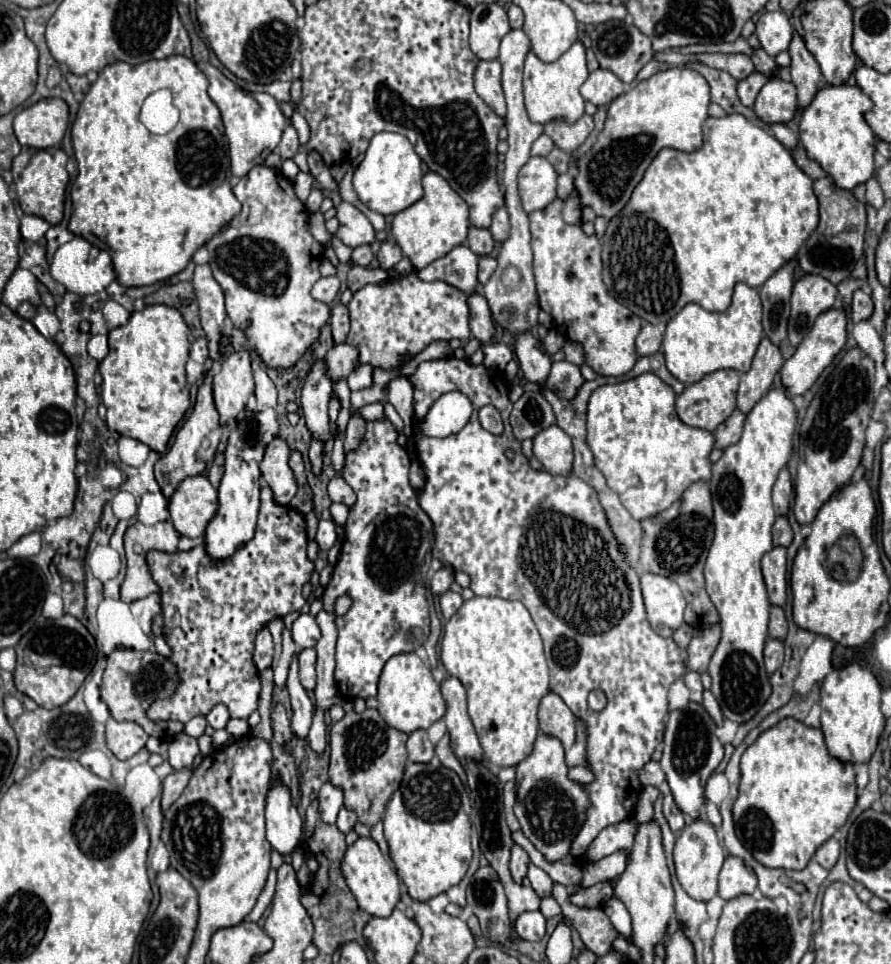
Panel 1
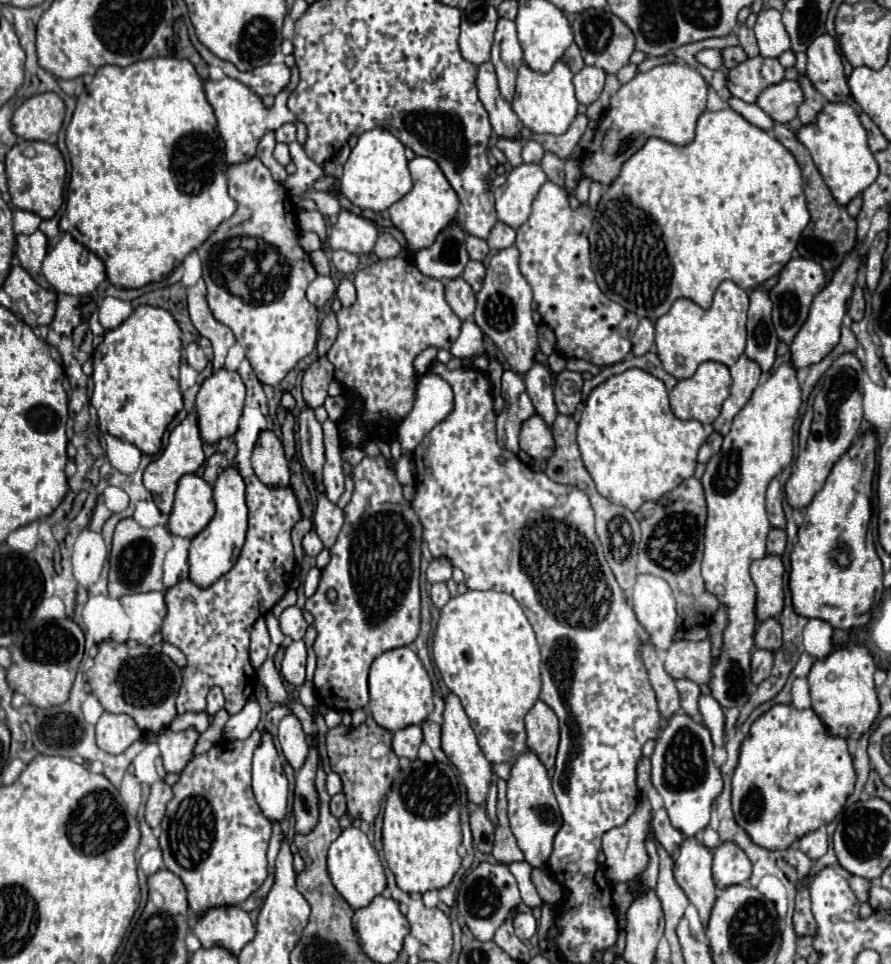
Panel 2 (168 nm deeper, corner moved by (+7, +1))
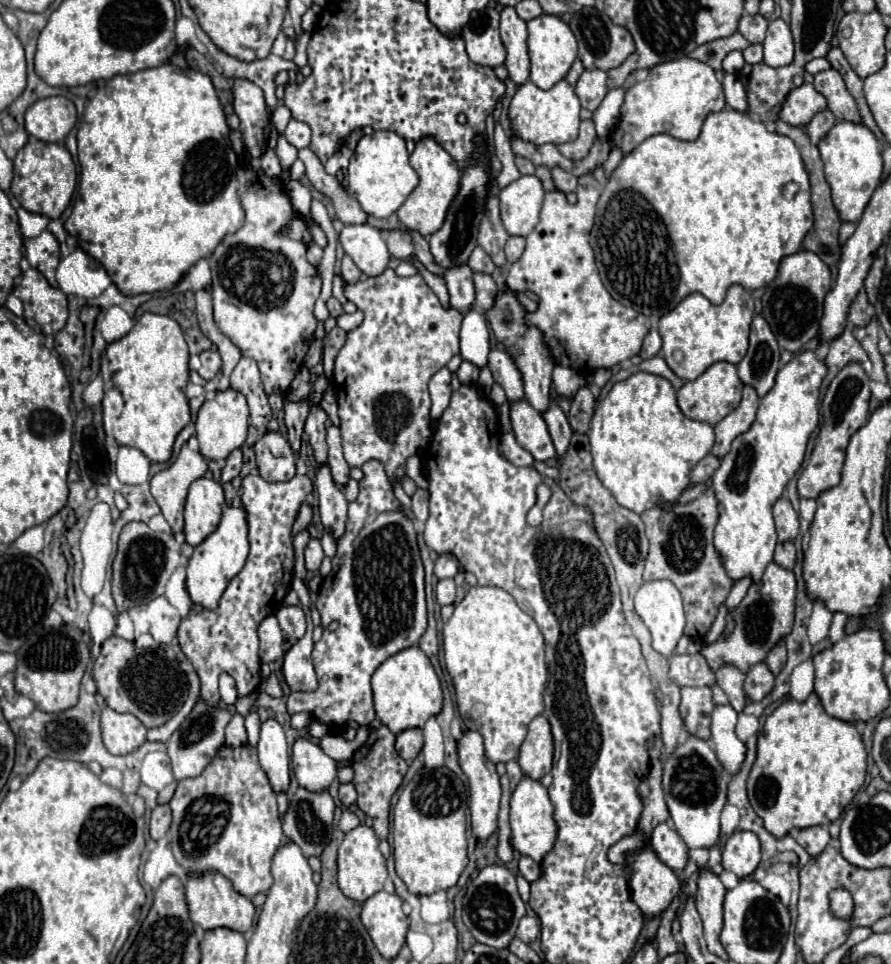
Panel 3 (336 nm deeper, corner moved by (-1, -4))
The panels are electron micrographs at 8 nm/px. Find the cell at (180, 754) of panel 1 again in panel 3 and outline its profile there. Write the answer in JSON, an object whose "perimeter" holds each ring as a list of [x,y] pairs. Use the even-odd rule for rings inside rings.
{"perimeter":[[[202,701],[194,705],[188,719],[174,731],[174,735],[168,741],[168,757],[170,757],[172,773],[178,781],[188,779],[188,777],[198,777],[206,769],[206,765],[224,745],[224,727],[230,719],[232,715],[220,707],[208,707]]]}

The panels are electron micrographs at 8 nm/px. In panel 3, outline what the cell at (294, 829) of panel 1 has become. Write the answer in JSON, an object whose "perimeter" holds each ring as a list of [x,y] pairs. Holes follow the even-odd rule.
{"perimeter":[[[268,719],[262,723],[258,759],[262,771],[268,775],[274,793],[284,793],[290,787],[290,755],[284,731],[278,721]]]}

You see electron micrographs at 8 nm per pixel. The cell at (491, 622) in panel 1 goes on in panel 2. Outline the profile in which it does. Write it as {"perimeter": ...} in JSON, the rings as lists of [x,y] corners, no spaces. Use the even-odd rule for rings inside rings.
{"perimeter":[[[494,590],[458,594],[440,610],[432,654],[444,684],[460,698],[486,760],[512,764],[526,750],[524,716],[540,694],[540,650],[520,604]]]}

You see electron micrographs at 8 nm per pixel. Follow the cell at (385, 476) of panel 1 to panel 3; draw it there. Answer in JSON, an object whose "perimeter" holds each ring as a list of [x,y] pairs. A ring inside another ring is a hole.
{"perimeter":[[[372,459],[362,465],[364,479],[360,481],[358,499],[349,503],[346,533],[338,539],[338,553],[332,559],[332,573],[324,579],[322,589],[316,599],[316,609],[322,615],[324,635],[314,643],[312,663],[318,675],[318,689],[312,693],[290,693],[288,713],[310,711],[318,721],[326,725],[344,725],[354,719],[360,725],[370,725],[374,721],[374,703],[370,677],[372,673],[394,653],[418,645],[426,631],[426,597],[424,597],[424,565],[418,549],[418,533],[414,529],[412,517],[408,517],[400,501],[392,493],[392,483],[388,481],[384,465]],[[338,621],[338,629],[330,631],[328,625]]]}

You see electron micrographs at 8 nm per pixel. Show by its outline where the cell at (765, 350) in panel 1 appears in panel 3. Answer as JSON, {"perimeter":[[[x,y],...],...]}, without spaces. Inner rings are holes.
{"perimeter":[[[744,385],[740,405],[714,427],[714,431],[716,431],[716,443],[712,447],[712,453],[716,457],[724,457],[730,451],[730,443],[740,433],[744,433],[744,431],[750,429],[752,421],[756,419],[758,401],[760,401],[760,397],[758,397],[756,389],[752,389],[750,385]]]}

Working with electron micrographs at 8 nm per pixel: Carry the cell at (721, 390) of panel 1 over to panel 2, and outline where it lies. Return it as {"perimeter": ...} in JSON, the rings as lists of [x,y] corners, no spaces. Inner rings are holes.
{"perimeter":[[[704,362],[704,364],[700,364],[698,370],[696,370],[696,374],[692,378],[678,380],[678,384],[670,390],[672,412],[680,420],[698,420],[704,426],[712,424],[716,420],[716,416],[720,414],[722,402],[730,394],[730,382],[732,382],[732,378],[730,378],[728,366],[724,366],[720,362]]]}

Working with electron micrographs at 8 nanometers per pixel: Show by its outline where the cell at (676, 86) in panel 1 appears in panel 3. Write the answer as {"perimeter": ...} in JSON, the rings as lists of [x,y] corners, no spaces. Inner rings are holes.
{"perimeter":[[[690,57],[660,63],[650,69],[644,81],[626,91],[622,117],[616,131],[610,135],[610,141],[614,147],[622,149],[624,155],[632,153],[640,141],[660,133],[668,133],[680,141],[696,141],[704,125],[704,117],[708,117],[708,113],[722,111],[724,105],[722,85],[716,79],[714,69],[708,65]]]}

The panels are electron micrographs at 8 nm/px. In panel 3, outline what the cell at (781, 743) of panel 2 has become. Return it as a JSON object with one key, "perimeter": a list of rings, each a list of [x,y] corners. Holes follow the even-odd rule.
{"perimeter":[[[812,693],[808,701],[798,703],[794,699],[784,701],[774,713],[766,717],[764,729],[758,735],[758,757],[746,781],[748,799],[758,817],[764,821],[764,829],[774,837],[790,835],[808,827],[828,827],[842,815],[842,805],[848,805],[860,791],[866,779],[866,749],[856,727],[826,715],[818,697]]]}

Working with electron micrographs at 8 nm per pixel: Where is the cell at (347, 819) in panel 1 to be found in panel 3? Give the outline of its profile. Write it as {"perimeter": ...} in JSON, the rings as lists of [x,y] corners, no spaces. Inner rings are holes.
{"perimeter":[[[352,783],[340,785],[340,801],[344,807],[352,807],[356,803],[356,789]]]}

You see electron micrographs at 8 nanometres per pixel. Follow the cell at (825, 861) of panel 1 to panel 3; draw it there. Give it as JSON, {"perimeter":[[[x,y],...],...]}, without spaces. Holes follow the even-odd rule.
{"perimeter":[[[810,827],[796,833],[796,841],[808,851],[810,857],[818,857],[830,843],[830,833],[826,827]]]}

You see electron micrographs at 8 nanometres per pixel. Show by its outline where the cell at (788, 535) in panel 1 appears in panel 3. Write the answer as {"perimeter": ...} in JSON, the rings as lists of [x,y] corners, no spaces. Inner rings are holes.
{"perimeter":[[[784,541],[776,545],[776,553],[774,553],[774,563],[778,563],[784,569],[792,569],[796,561],[796,549],[792,541]]]}

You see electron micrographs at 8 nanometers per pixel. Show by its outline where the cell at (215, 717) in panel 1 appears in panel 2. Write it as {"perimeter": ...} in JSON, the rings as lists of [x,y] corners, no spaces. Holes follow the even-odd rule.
{"perimeter":[[[212,686],[210,692],[208,692],[208,710],[206,712],[210,716],[214,716],[220,708],[224,708],[224,694],[222,694],[222,690],[218,686]]]}

